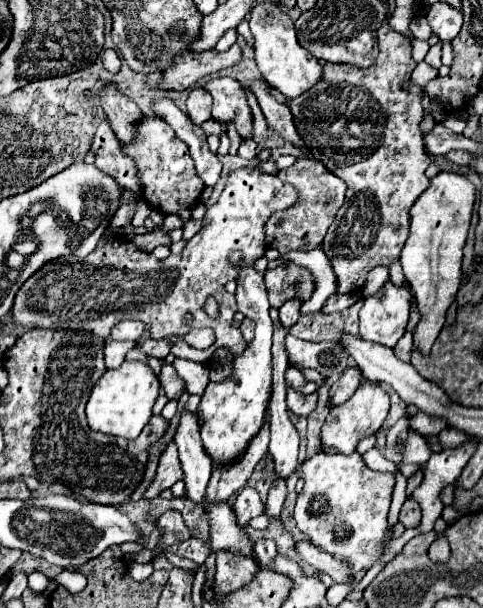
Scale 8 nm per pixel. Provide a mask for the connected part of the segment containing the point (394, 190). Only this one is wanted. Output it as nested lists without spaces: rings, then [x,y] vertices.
[[[383,23],[377,31],[377,45],[379,55],[369,69],[359,69],[349,63],[341,65],[325,63],[323,79],[315,85],[315,89],[289,101],[297,133],[305,141],[311,155],[317,161],[325,163],[325,167],[331,173],[335,173],[347,183],[345,205],[341,205],[341,209],[337,211],[321,245],[337,277],[337,293],[359,291],[367,279],[367,273],[373,267],[377,265],[389,267],[391,261],[399,257],[409,233],[409,209],[429,187],[425,169],[429,167],[431,161],[423,151],[423,137],[419,131],[419,123],[425,117],[421,107],[423,91],[419,85],[411,83],[411,73],[417,65],[411,57],[411,43],[407,37],[403,37],[401,33],[393,31],[387,23]]]

